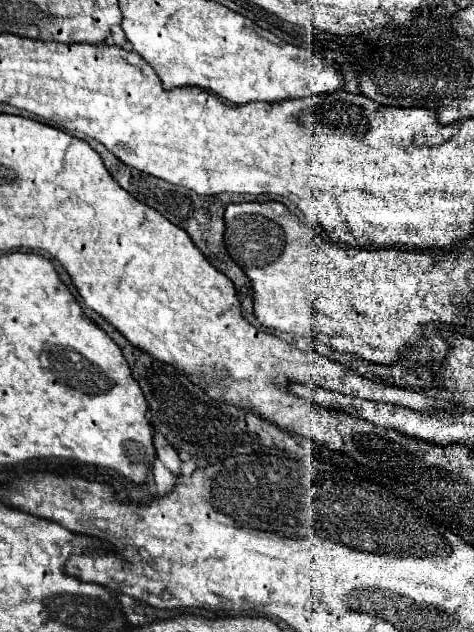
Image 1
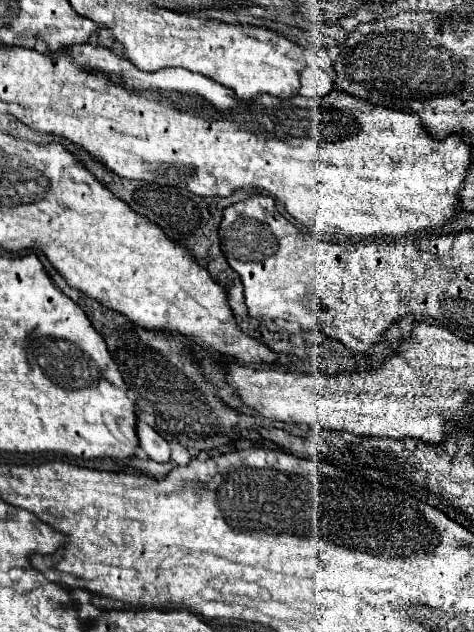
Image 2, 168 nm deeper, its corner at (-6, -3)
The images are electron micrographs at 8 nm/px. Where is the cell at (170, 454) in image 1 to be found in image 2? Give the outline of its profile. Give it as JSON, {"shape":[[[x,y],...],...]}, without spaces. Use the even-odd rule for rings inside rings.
{"shape":[[[138,421],[138,435],[140,435],[140,447],[146,451],[146,455],[158,463],[168,463],[172,457],[170,445],[164,437],[160,437],[150,425]]]}

